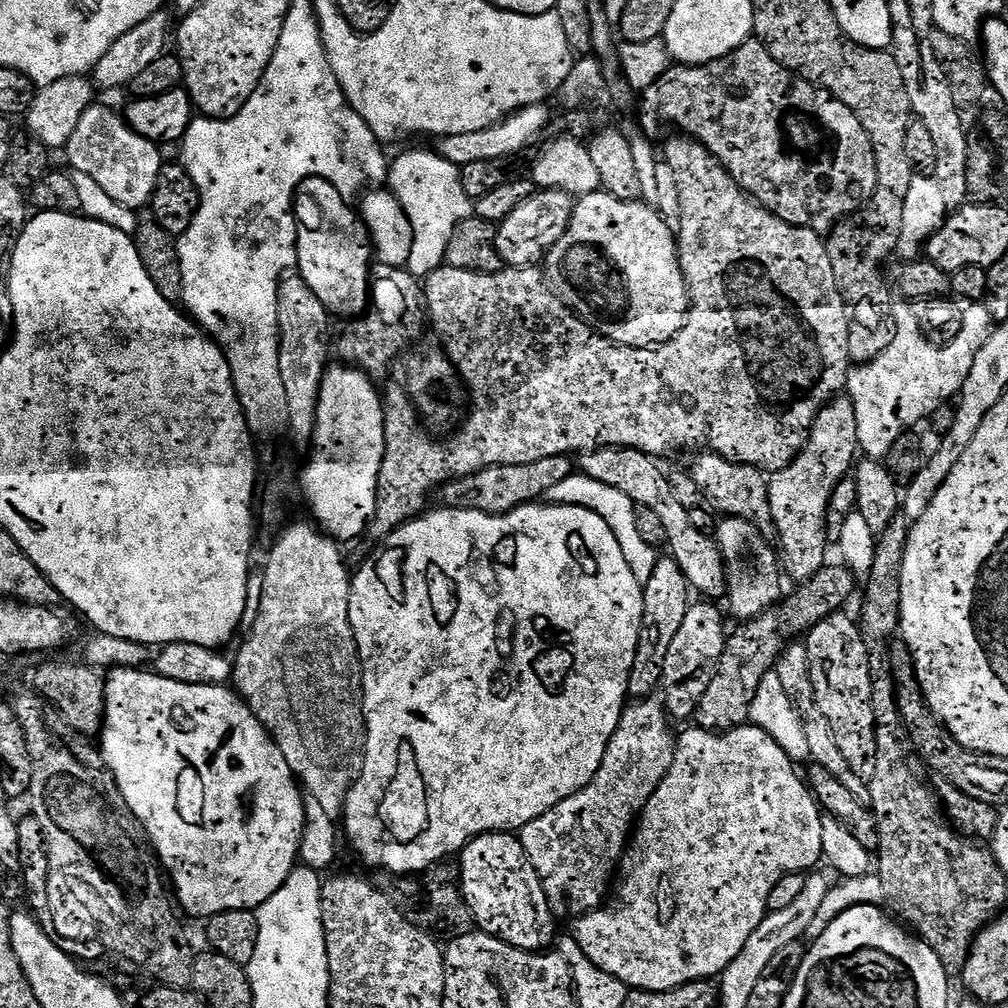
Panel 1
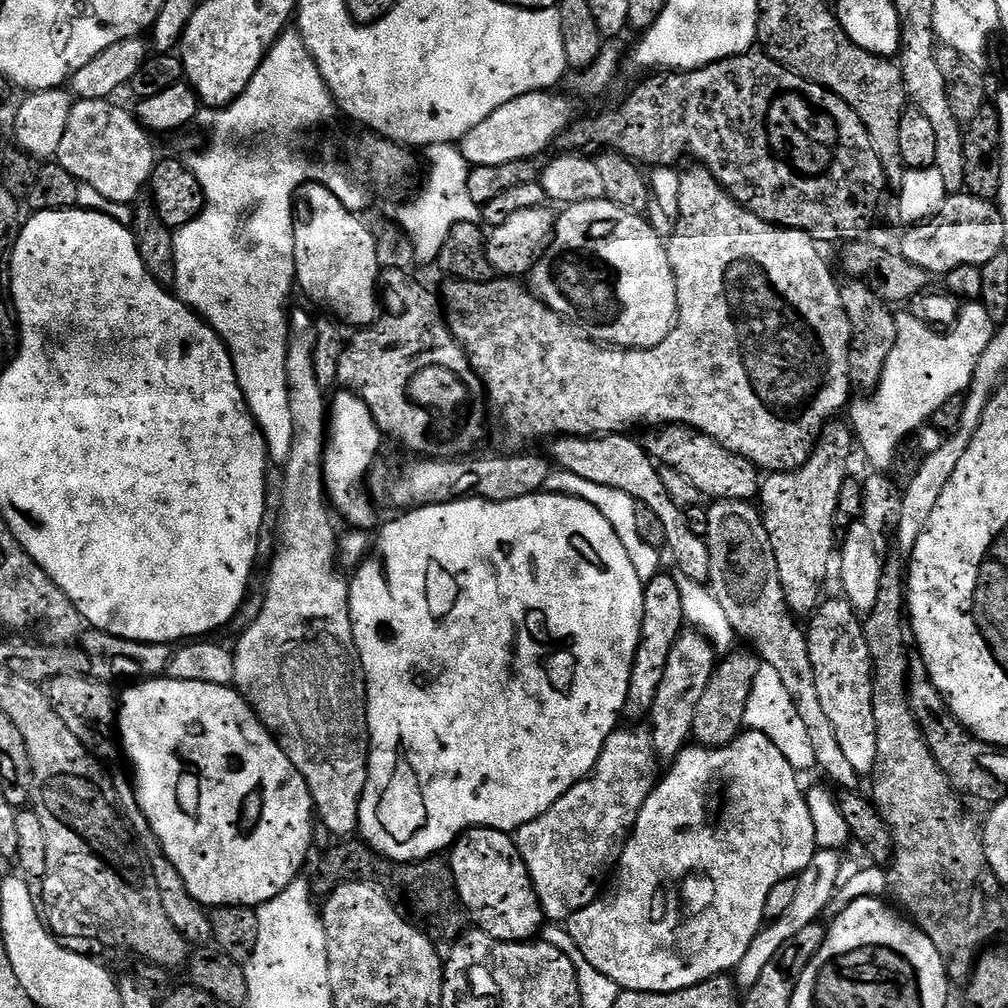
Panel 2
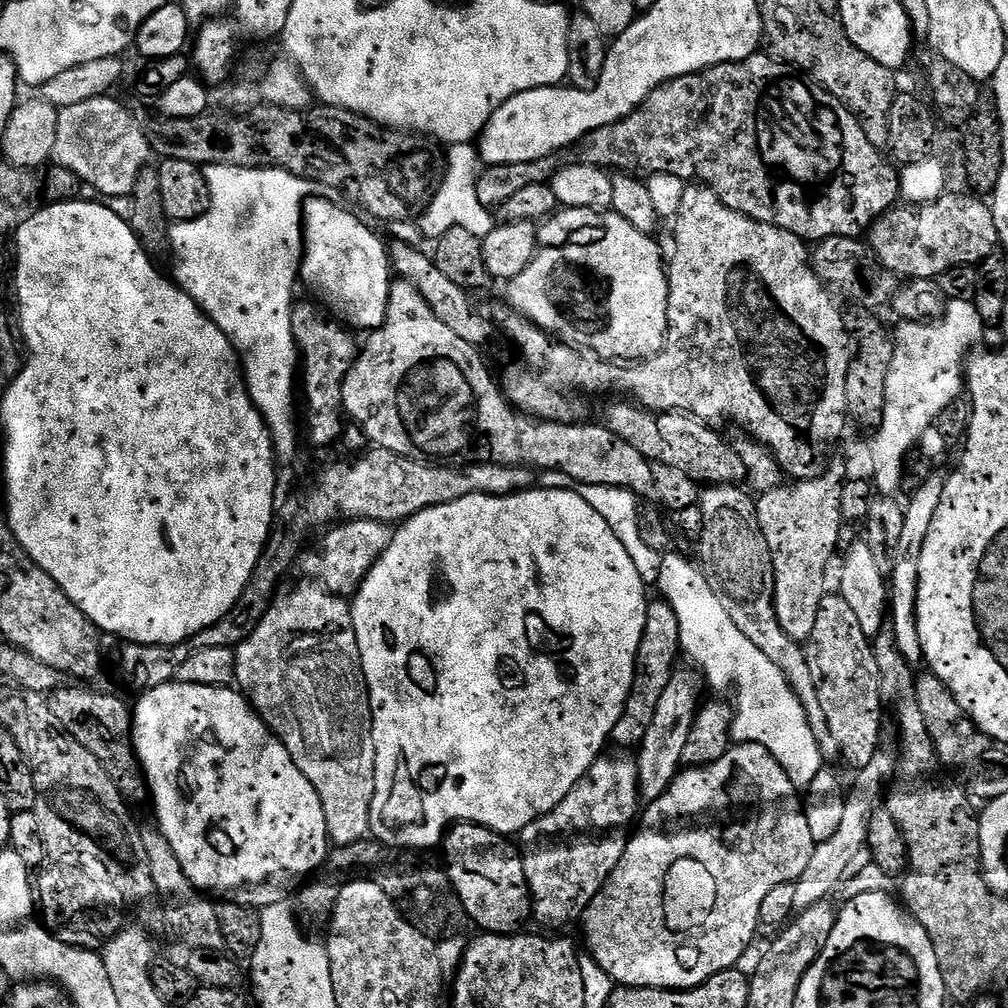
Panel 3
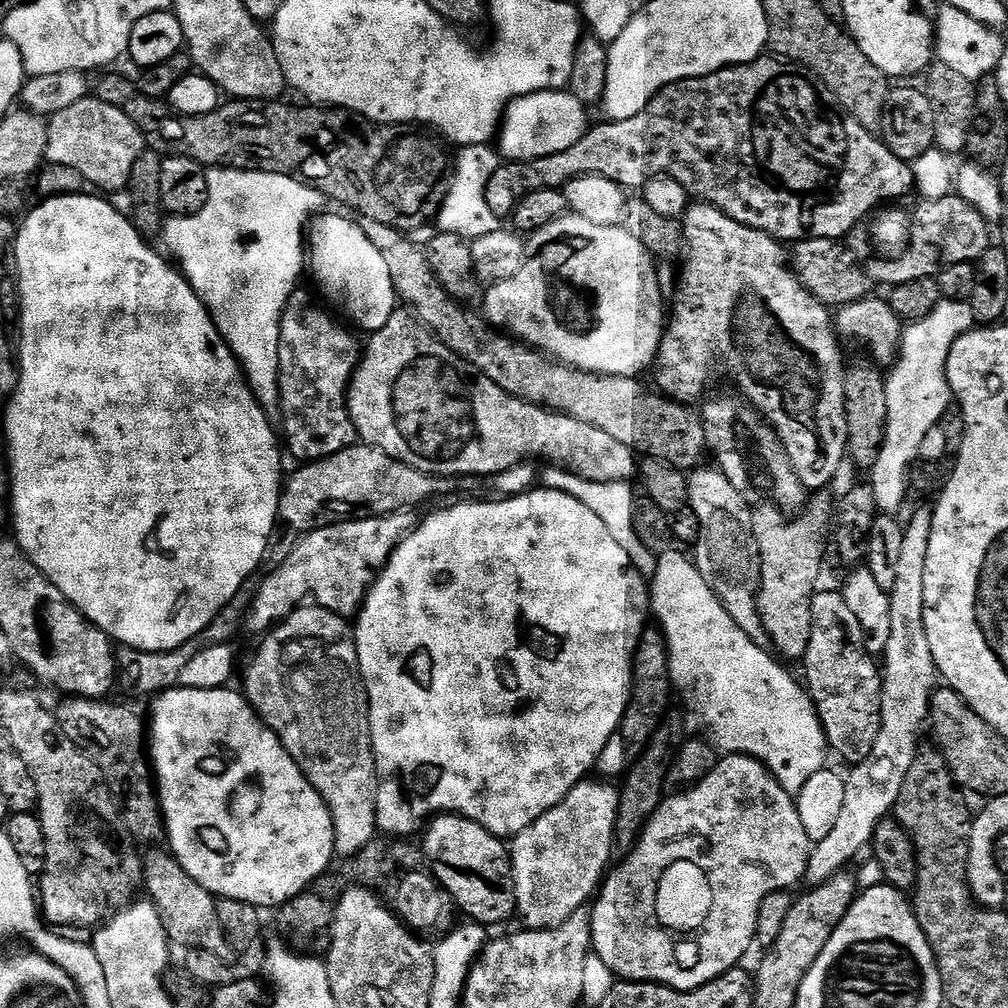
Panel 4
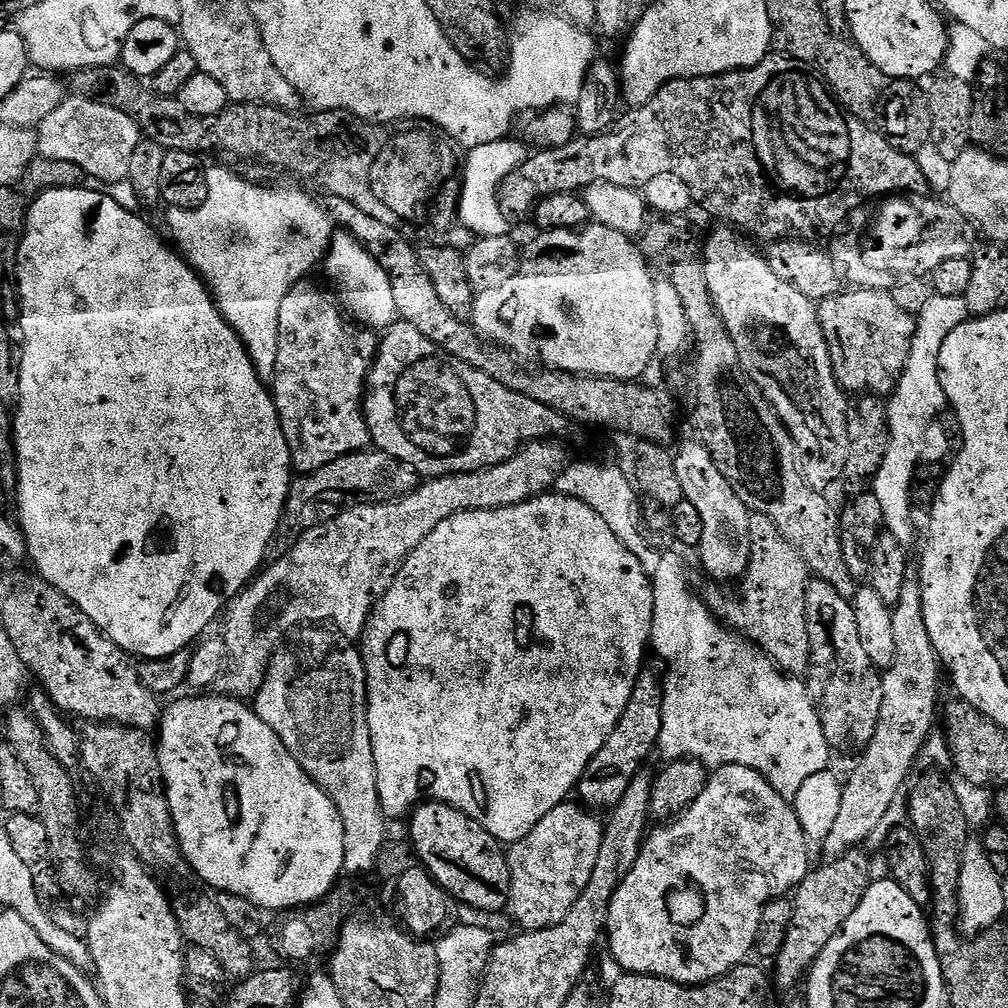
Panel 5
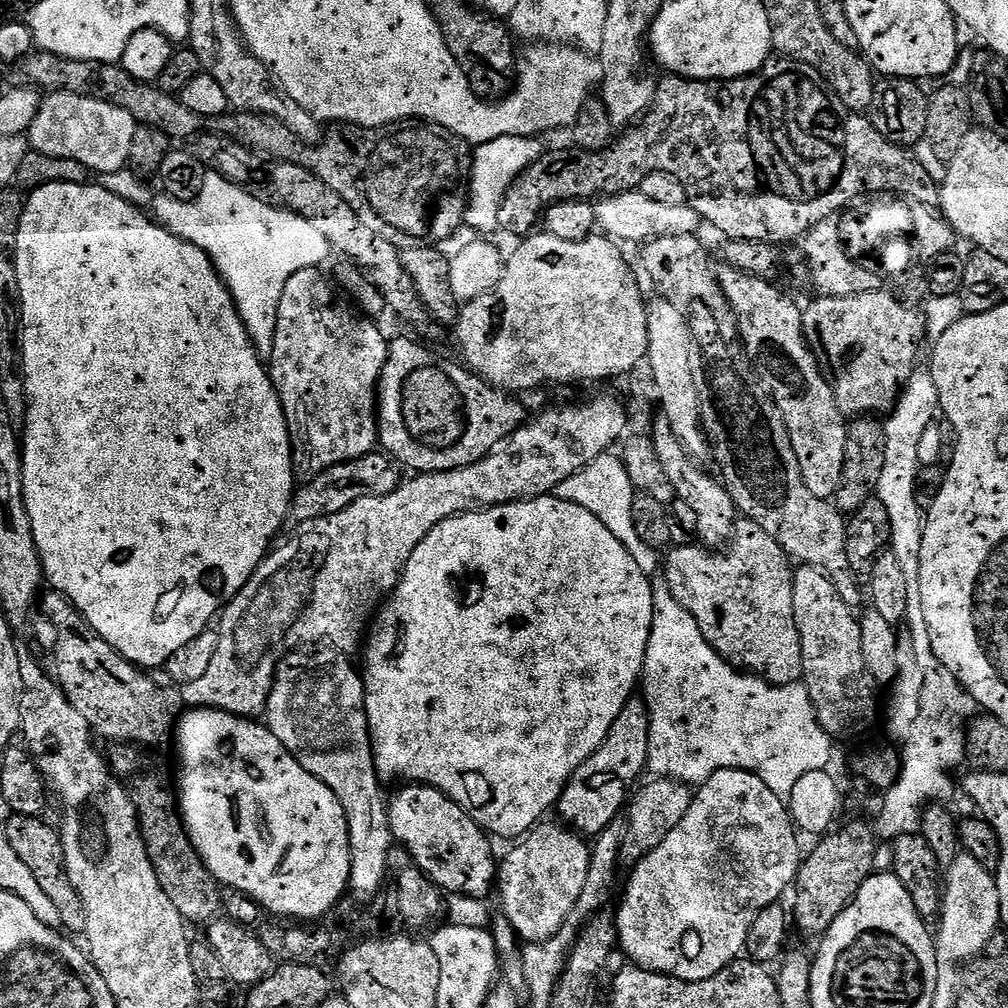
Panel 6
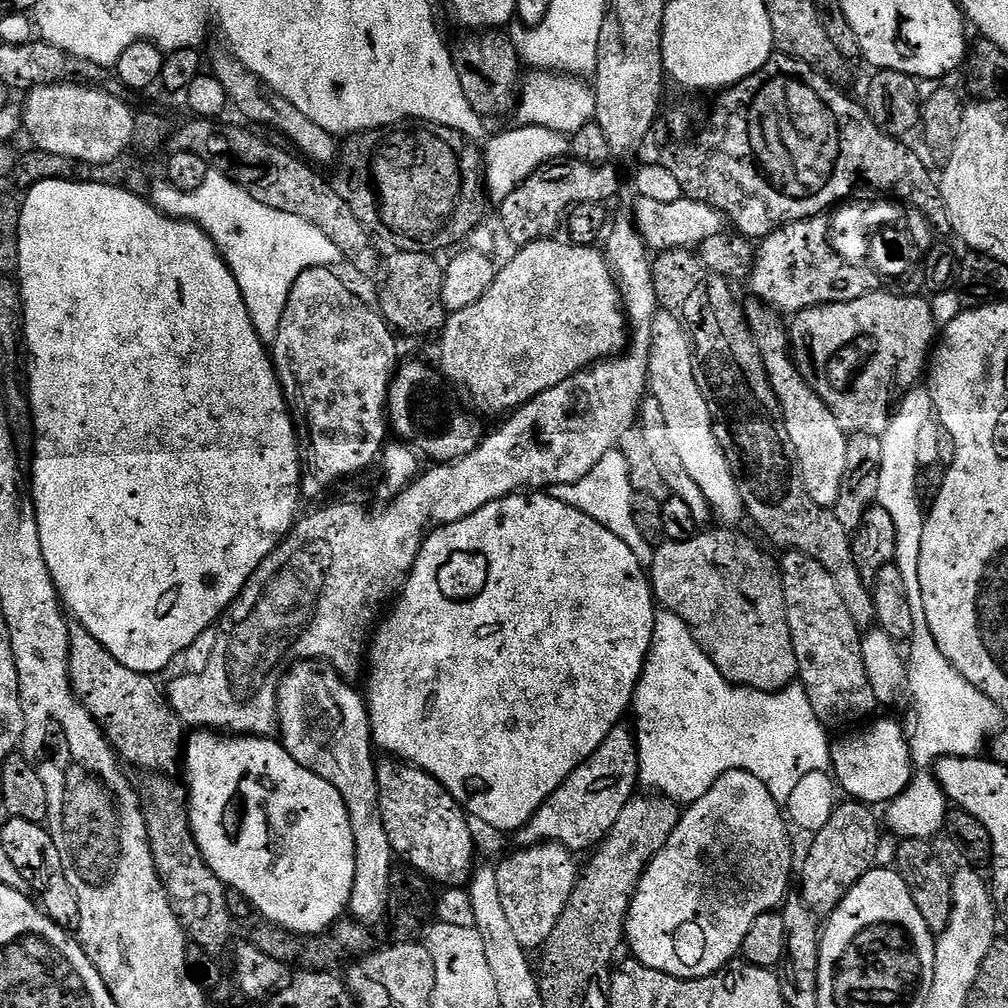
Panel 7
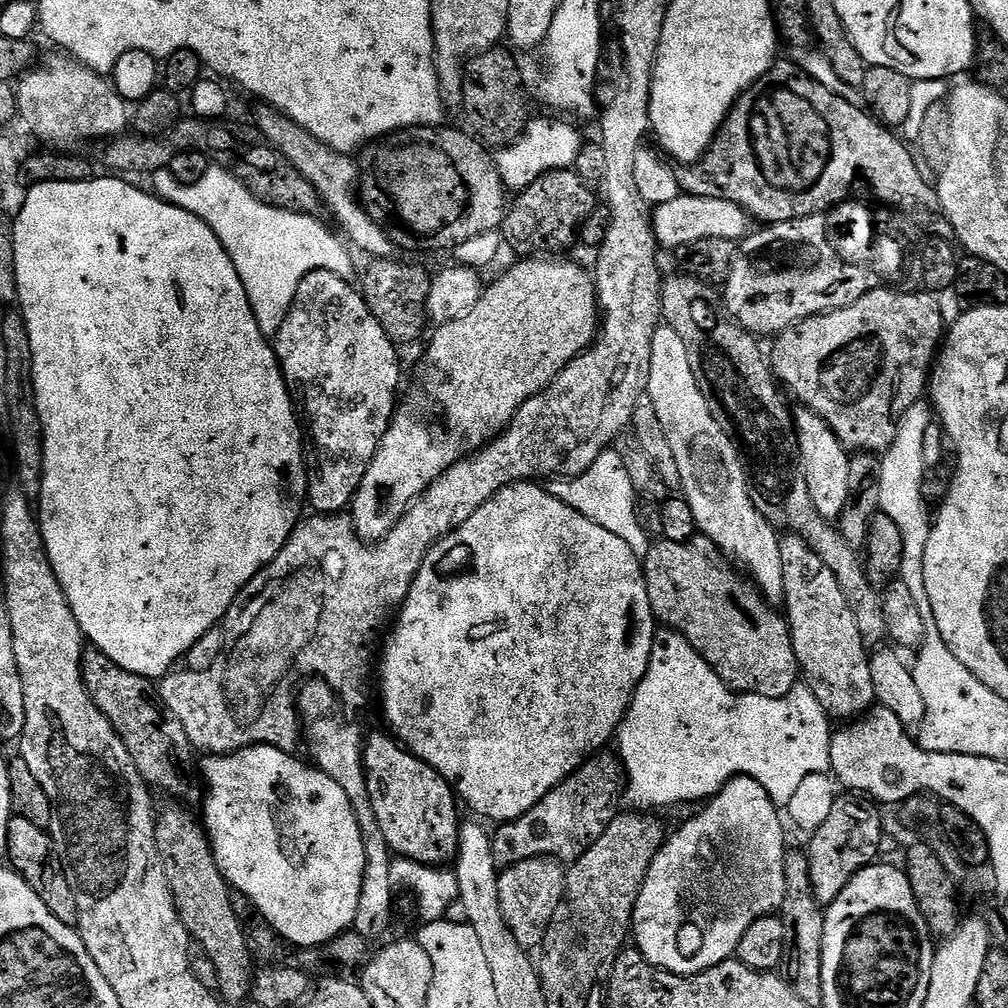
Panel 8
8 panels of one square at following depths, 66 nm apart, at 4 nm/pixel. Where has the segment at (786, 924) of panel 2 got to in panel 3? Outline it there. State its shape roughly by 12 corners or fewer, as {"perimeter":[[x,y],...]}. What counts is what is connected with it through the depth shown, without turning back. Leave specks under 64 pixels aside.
{"perimeter":[[895,751],[855,773],[842,823],[795,881],[797,913],[828,900],[865,851],[868,819],[892,783]]}

